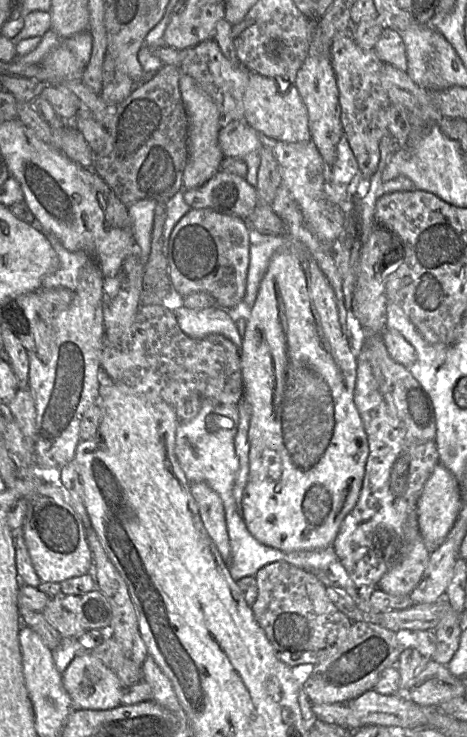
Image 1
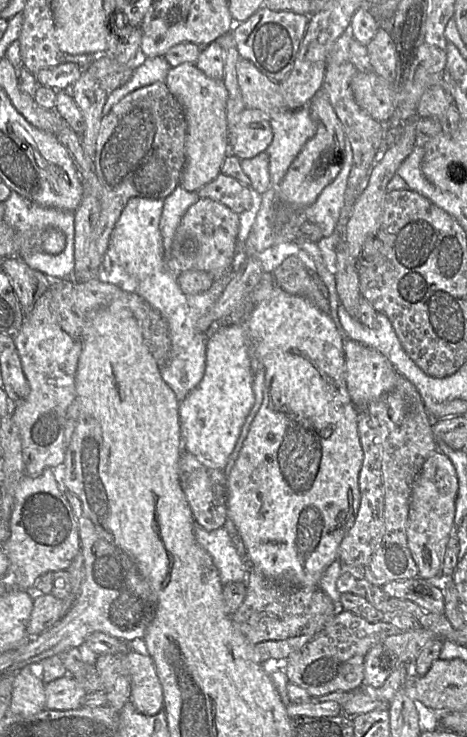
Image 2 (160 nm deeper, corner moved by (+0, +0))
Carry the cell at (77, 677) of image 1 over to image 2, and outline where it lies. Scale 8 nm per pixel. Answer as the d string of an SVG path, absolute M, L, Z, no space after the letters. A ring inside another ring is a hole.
M66 675L45 685L46 709L72 710L82 707L87 694L72 675Z

